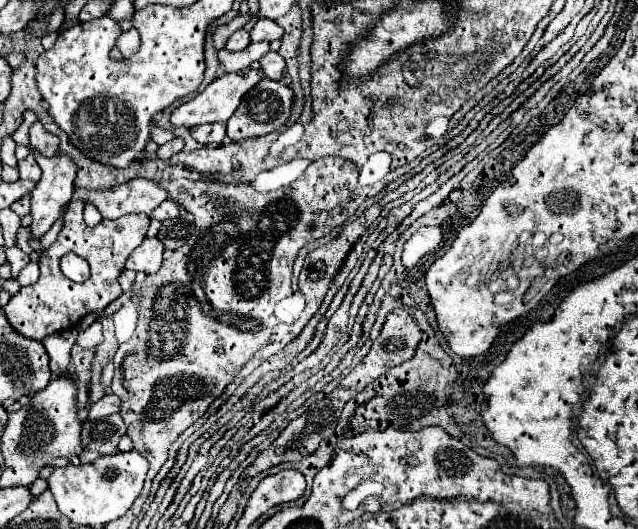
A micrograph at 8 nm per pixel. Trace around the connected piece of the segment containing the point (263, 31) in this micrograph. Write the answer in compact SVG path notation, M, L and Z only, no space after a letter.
M258 19L254 29L250 31L250 39L252 41L276 41L276 39L282 39L284 35L284 29L272 21L272 19Z

